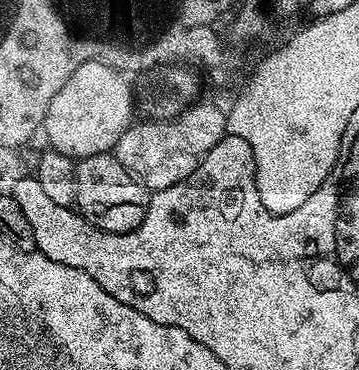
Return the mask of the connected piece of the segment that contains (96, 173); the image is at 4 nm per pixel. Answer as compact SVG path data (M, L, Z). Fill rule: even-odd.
M111 152L82 157L75 165L75 177L77 198L74 207L94 228L101 228L104 232L128 232L141 226L151 201L151 192L134 180Z

